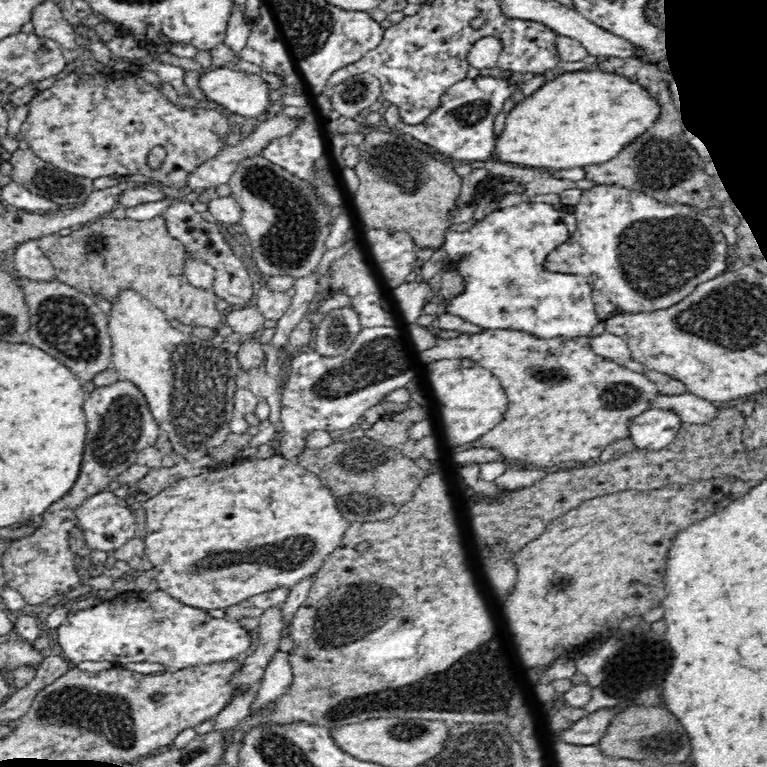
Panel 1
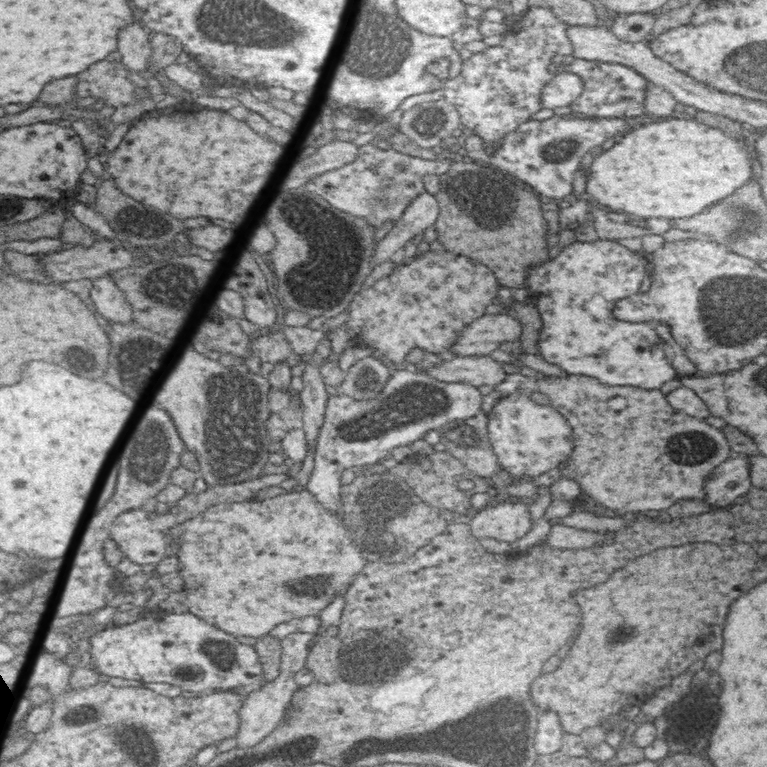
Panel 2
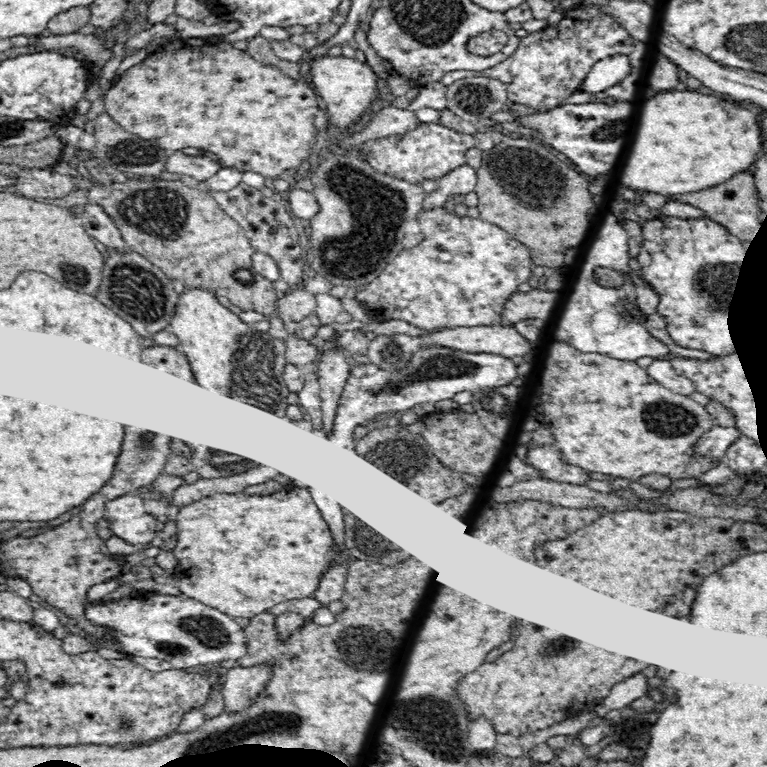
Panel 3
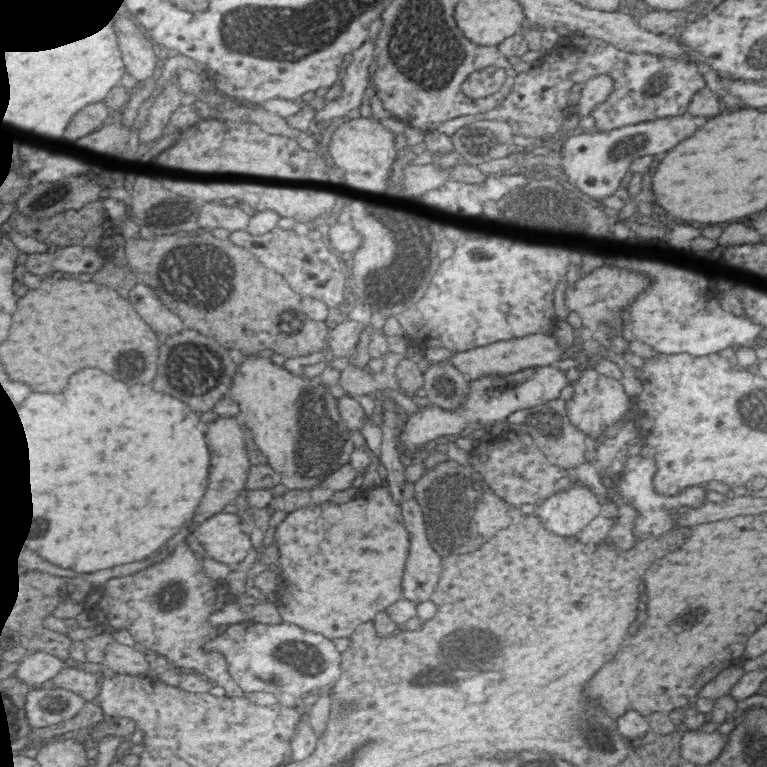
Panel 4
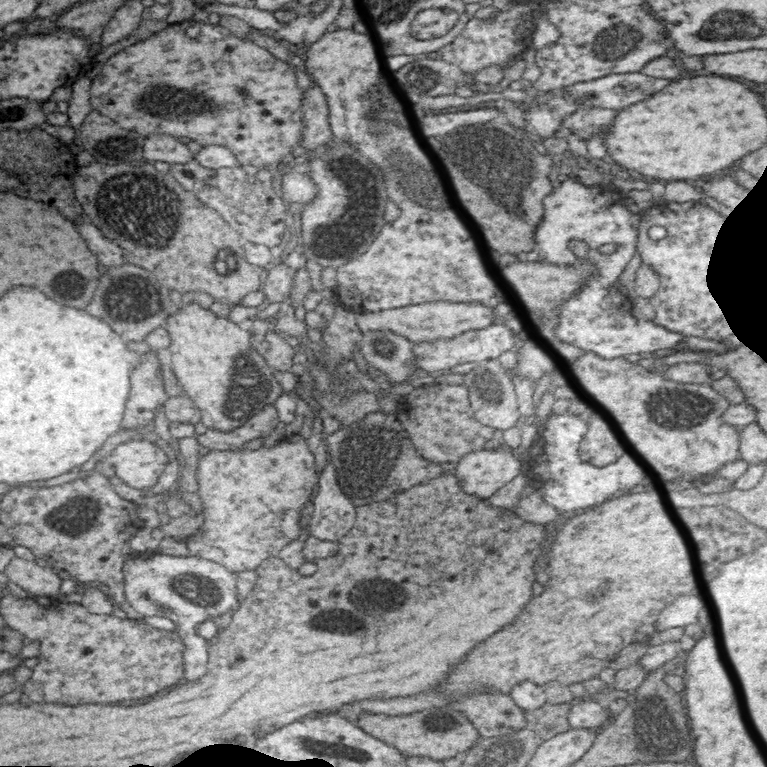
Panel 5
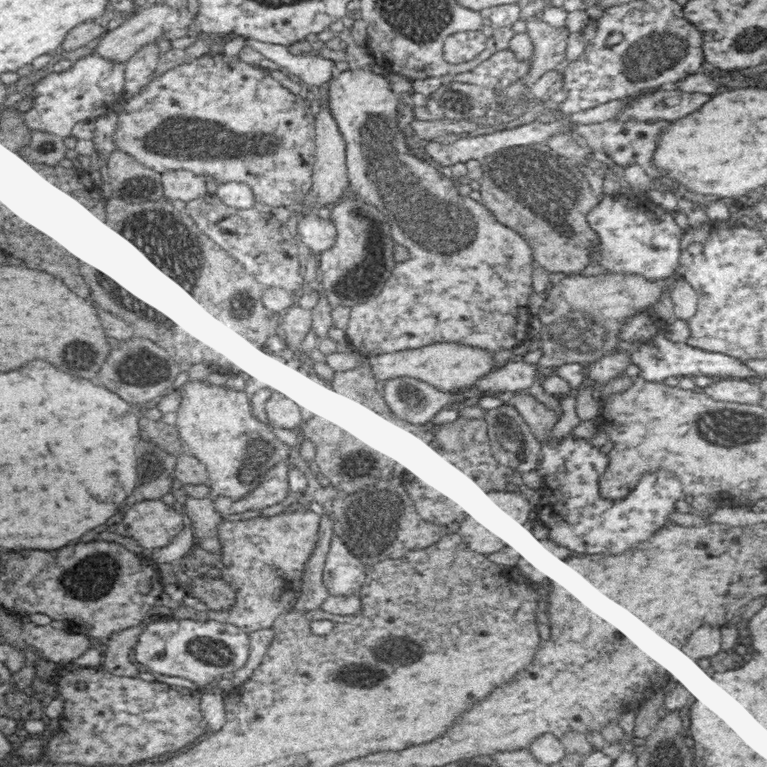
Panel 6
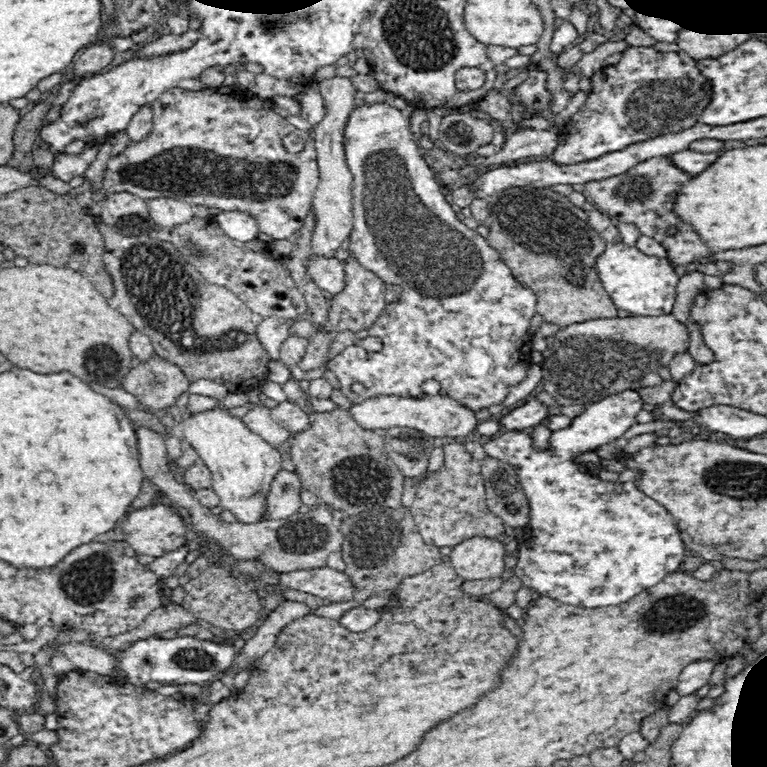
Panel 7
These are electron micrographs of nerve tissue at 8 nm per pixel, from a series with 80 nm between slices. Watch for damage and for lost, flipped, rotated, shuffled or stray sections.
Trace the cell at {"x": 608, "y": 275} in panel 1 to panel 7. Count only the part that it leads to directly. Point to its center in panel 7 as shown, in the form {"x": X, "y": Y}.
{"x": 763, "y": 364}

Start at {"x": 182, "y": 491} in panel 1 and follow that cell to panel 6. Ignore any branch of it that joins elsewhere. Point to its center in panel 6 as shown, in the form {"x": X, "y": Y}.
{"x": 264, "y": 559}

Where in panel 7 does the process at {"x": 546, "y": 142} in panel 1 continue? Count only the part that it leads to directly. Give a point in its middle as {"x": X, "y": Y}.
{"x": 755, "y": 196}

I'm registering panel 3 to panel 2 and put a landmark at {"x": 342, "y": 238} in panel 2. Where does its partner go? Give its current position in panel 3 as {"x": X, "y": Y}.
{"x": 378, "y": 205}

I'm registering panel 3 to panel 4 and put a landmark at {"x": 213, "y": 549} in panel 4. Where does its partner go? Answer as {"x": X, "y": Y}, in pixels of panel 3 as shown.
{"x": 121, "y": 525}

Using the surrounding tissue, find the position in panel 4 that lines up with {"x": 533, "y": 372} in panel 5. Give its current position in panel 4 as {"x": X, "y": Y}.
{"x": 597, "y": 410}

